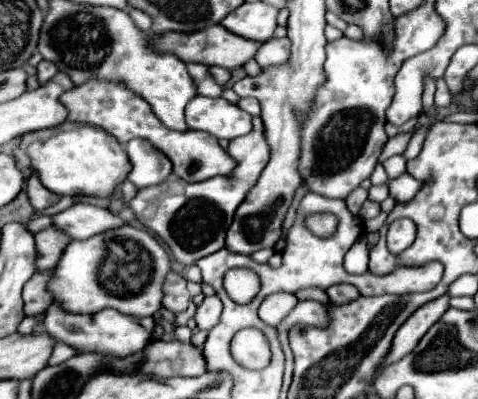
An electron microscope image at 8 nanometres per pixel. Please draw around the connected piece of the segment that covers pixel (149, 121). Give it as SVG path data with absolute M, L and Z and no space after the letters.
M86 80L82 86L76 86L74 90L62 94L62 104L68 108L68 120L78 124L92 124L108 134L112 134L120 144L128 144L132 138L144 138L150 140L160 152L164 152L172 166L174 174L180 176L186 182L200 182L214 176L226 176L234 170L236 162L230 160L230 156L220 148L218 140L210 136L208 132L198 130L186 130L186 132L174 132L166 128L152 112L150 104L136 96L134 92L126 90L122 84L116 82L102 82L102 80Z

